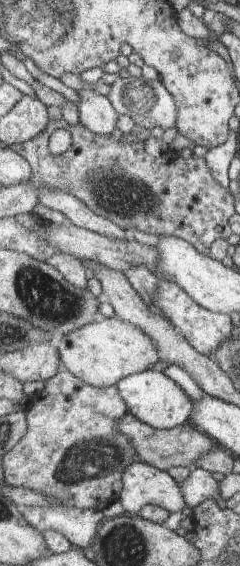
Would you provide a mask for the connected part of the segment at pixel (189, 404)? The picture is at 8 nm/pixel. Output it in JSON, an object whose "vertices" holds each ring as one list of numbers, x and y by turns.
{"vertices":[[147,369,123,378,117,385,123,400,129,406,129,411,139,420,143,420,143,422,156,428,173,429,177,426,184,426,194,414,193,399,185,393,185,390,177,382,163,374,163,371]]}

